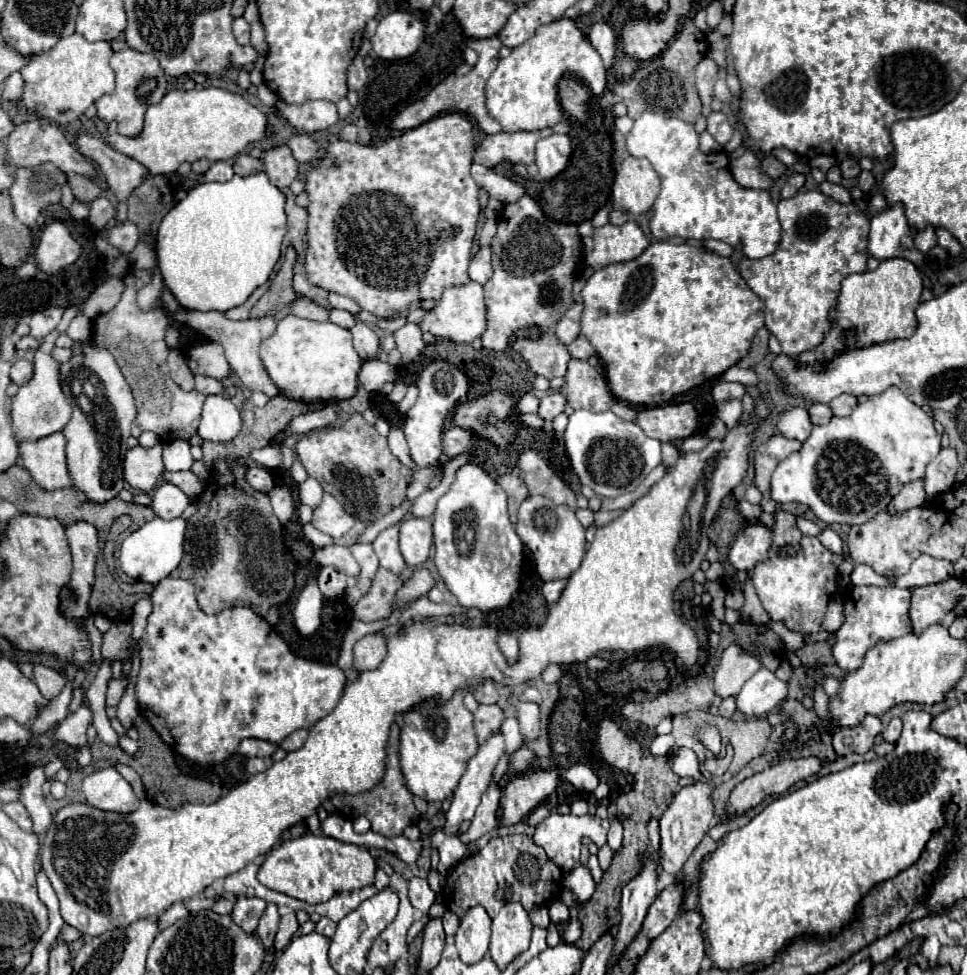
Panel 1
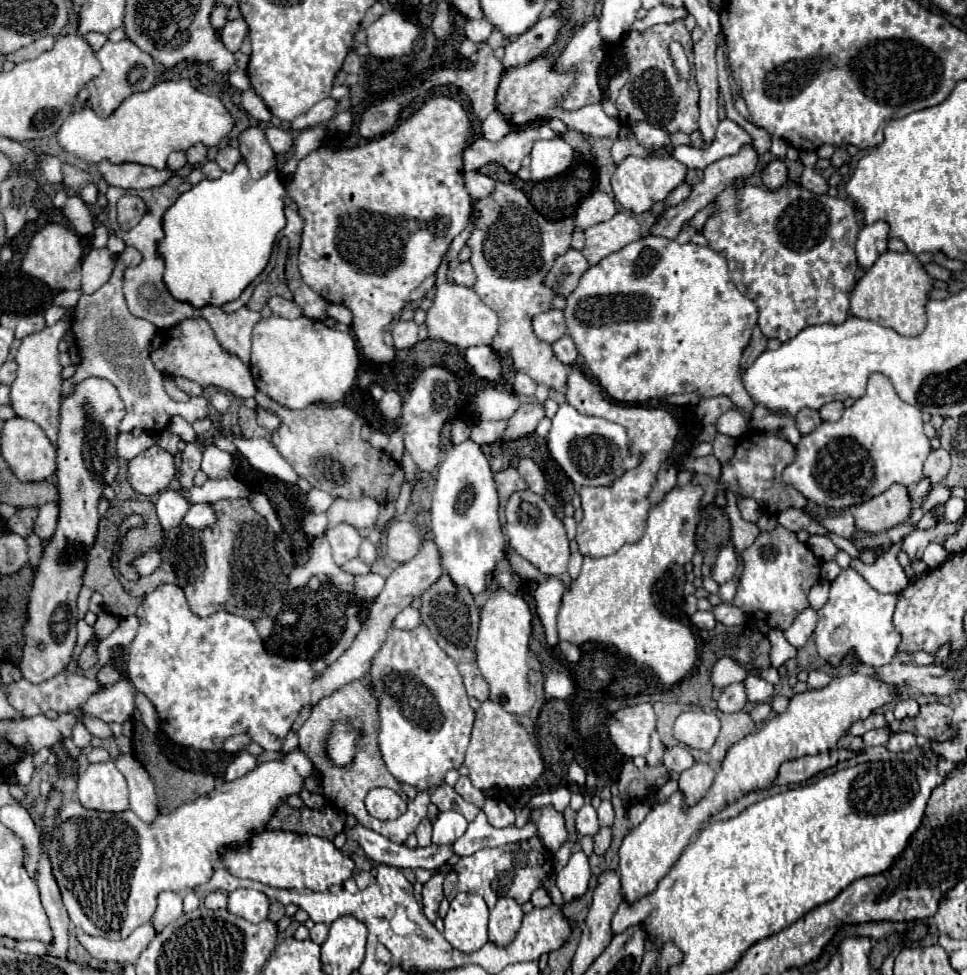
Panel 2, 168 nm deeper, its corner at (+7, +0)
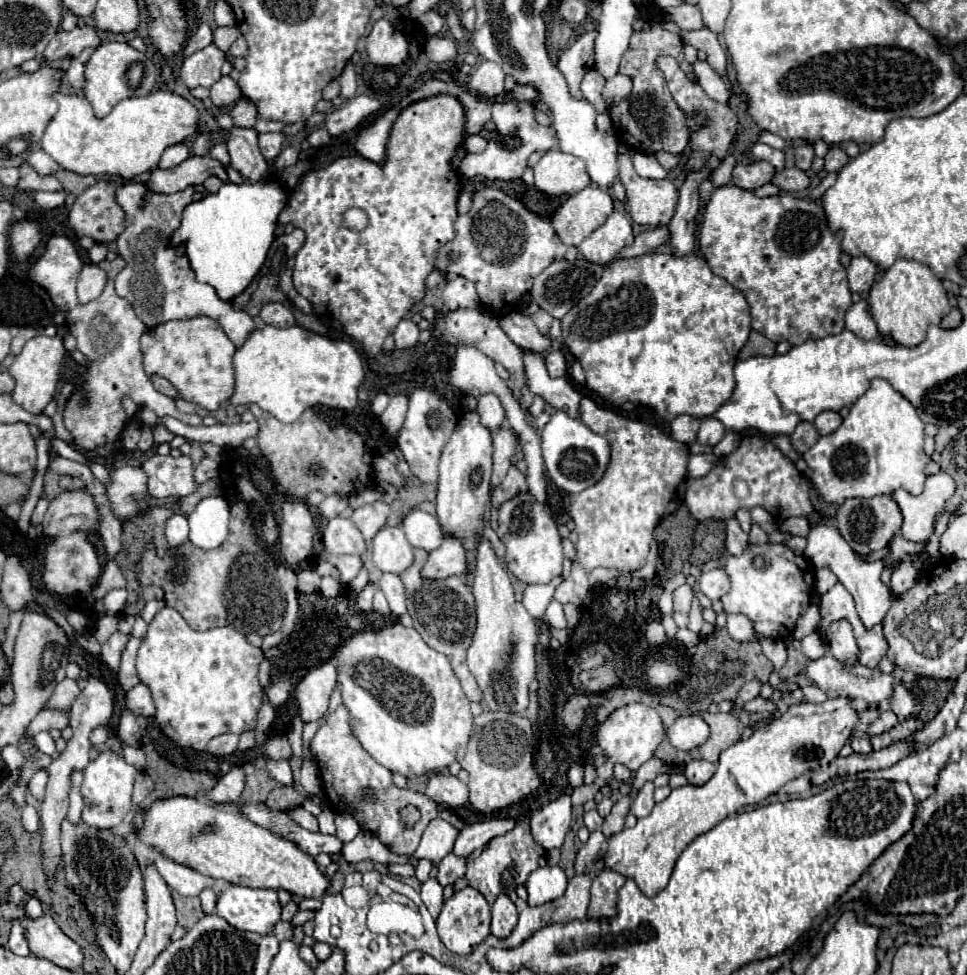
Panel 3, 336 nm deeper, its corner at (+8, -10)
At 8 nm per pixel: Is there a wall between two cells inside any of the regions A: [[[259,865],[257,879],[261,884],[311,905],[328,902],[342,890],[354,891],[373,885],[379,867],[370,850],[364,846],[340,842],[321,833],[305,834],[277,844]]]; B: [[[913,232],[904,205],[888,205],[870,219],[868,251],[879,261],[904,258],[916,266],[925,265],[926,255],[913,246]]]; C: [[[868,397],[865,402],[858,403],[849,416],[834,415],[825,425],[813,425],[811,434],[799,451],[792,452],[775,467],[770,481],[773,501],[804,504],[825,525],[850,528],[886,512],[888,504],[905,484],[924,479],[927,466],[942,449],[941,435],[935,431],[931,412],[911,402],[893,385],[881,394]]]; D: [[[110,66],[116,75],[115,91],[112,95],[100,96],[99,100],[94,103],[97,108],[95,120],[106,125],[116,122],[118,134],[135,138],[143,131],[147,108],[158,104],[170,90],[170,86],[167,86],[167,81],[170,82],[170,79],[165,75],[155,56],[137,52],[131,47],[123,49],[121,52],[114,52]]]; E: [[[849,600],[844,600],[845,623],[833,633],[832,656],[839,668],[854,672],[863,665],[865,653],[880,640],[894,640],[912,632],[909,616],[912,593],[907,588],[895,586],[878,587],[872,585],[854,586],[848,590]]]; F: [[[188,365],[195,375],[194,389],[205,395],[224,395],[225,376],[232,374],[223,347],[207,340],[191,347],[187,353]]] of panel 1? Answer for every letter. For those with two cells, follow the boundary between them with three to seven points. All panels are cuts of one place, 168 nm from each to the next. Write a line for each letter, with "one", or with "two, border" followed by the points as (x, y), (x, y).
A: one
B: one
C: one
D: one
E: one
F: two, border (195, 375), (209, 375), (224, 382)

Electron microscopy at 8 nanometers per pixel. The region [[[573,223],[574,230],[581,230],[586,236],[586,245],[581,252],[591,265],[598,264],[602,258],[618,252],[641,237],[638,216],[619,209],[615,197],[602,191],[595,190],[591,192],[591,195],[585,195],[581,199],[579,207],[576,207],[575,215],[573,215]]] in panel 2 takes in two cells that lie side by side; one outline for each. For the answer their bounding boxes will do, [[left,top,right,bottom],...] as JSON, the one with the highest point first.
[[573,190,618,231],[581,209,640,265]]

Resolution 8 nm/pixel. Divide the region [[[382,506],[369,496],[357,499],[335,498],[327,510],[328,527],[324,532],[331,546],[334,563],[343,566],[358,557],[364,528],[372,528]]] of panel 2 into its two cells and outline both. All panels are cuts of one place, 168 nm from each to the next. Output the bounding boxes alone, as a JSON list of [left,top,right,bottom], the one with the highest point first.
[[327,496,382,530],[324,523,365,566]]

